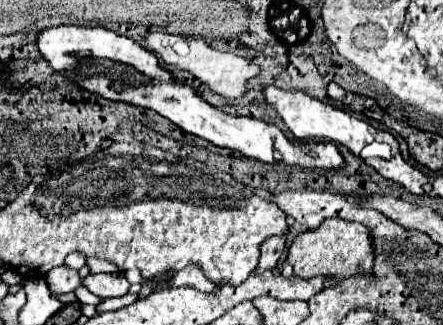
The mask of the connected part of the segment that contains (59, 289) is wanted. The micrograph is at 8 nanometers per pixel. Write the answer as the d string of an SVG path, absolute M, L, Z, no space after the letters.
M61 265L51 269L51 273L47 273L47 285L53 295L63 295L69 291L75 291L81 285L81 279L77 271L71 271L65 265Z

